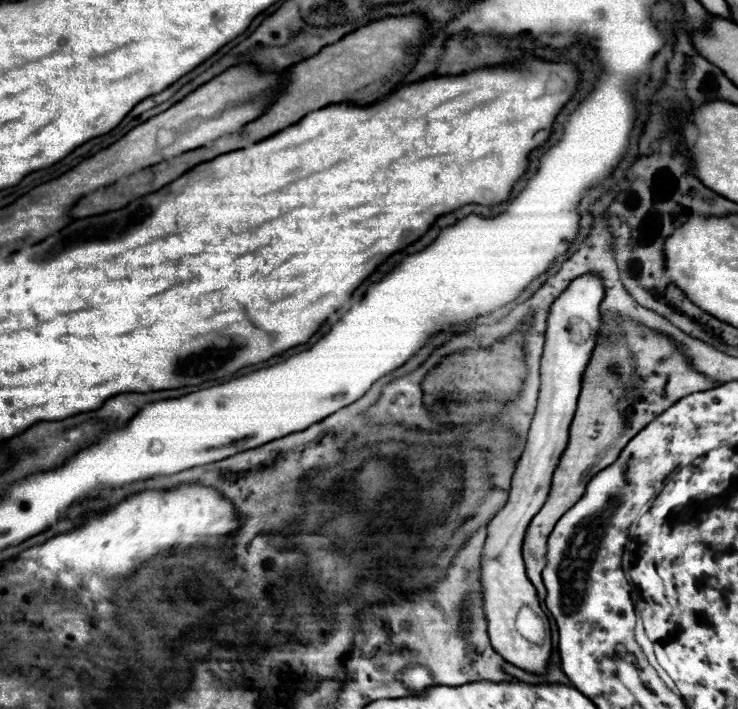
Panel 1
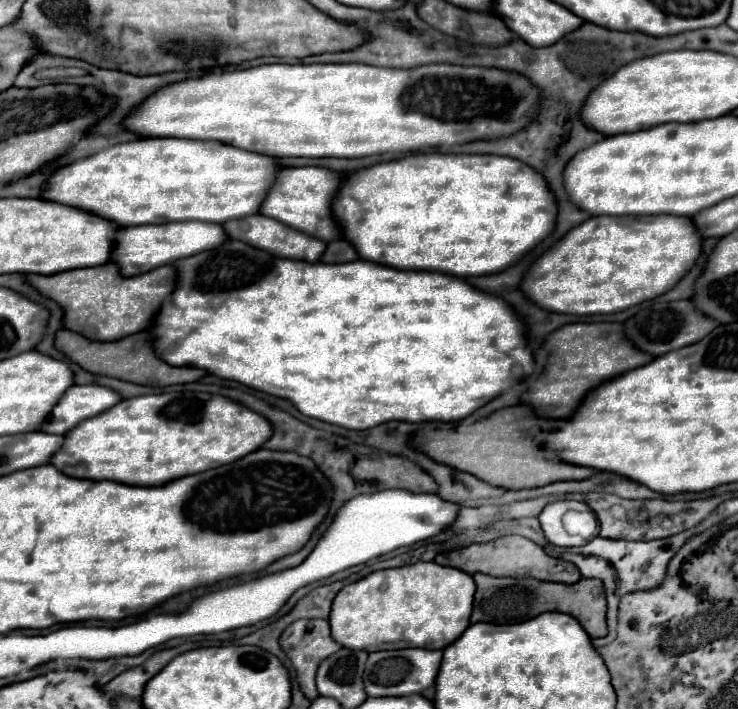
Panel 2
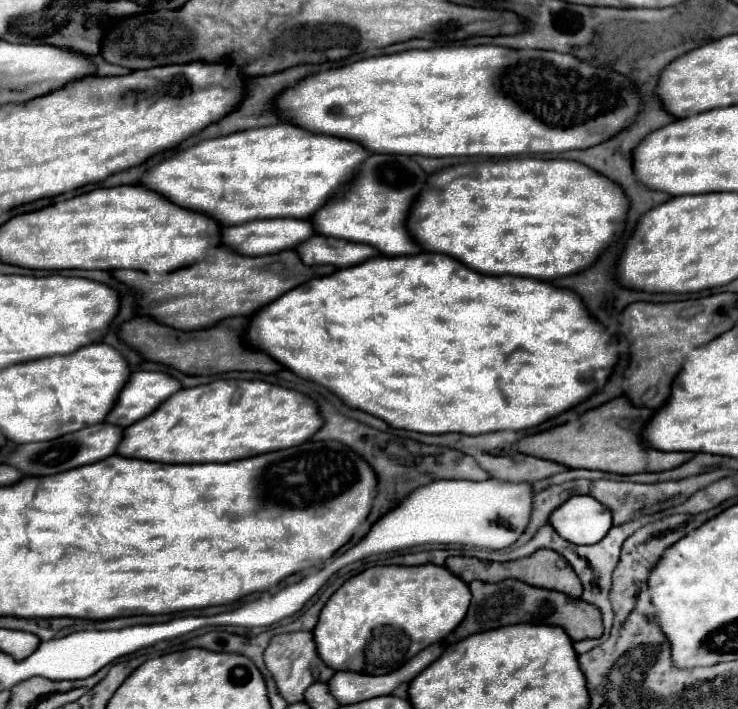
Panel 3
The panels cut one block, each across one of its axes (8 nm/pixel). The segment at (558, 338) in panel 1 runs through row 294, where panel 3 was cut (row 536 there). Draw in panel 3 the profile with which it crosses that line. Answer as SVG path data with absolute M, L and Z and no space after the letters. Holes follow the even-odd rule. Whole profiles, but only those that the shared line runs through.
M572 496L550 514L550 524L572 544L596 544L612 528L612 514L594 498Z

